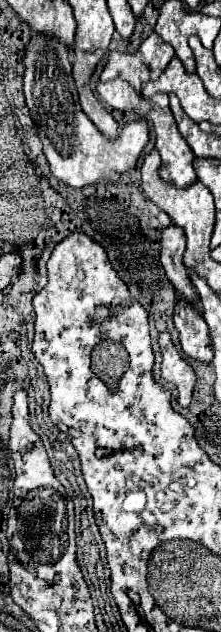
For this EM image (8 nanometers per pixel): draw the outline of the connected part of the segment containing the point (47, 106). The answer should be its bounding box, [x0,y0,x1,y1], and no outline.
[23,36,149,188]

